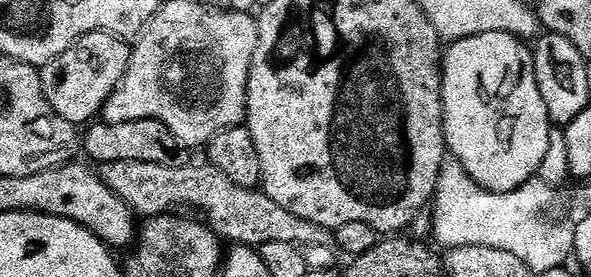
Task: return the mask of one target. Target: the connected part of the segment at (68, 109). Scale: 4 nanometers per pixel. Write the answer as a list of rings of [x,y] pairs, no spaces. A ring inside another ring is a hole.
[[[106,31],[83,35],[60,57],[42,64],[42,88],[44,97],[48,97],[48,105],[52,105],[52,109],[56,109],[64,121],[75,125],[86,125],[97,120],[102,107],[126,76],[131,50],[131,44],[125,38]]]

